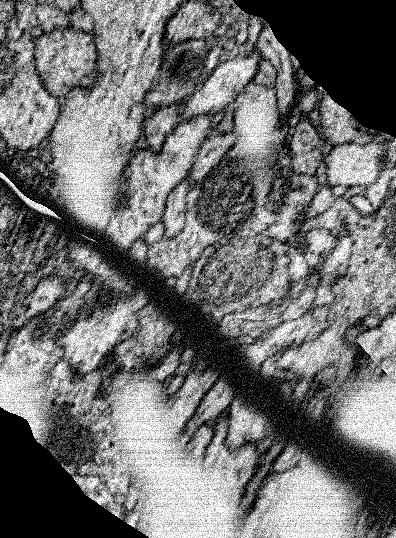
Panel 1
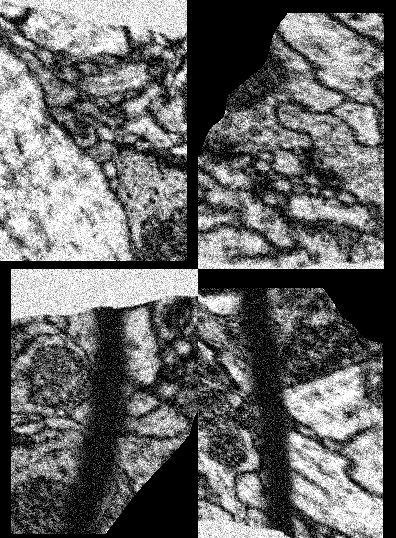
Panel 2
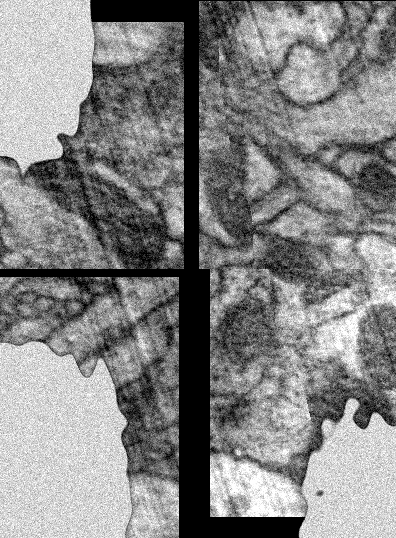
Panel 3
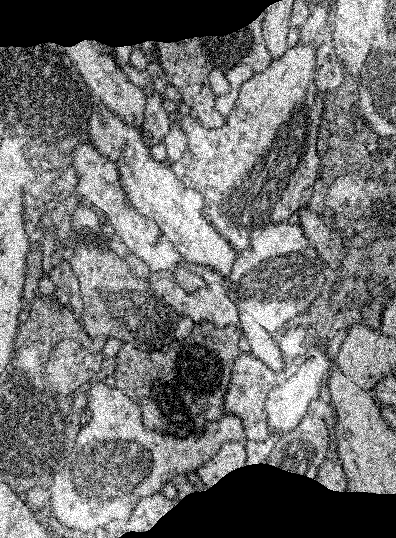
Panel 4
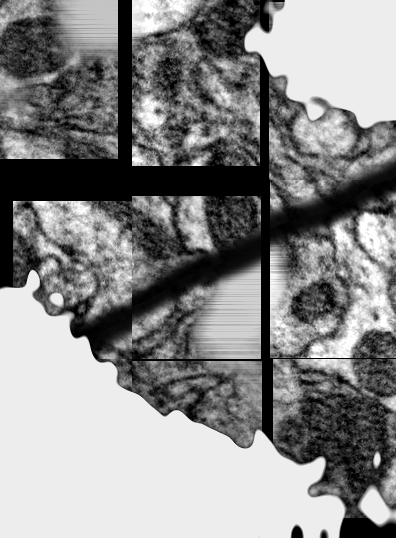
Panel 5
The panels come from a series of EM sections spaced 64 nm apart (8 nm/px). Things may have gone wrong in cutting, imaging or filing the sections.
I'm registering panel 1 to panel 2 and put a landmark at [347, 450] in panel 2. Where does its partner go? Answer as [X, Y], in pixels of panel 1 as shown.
[63, 99]

